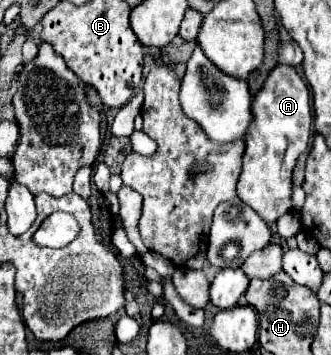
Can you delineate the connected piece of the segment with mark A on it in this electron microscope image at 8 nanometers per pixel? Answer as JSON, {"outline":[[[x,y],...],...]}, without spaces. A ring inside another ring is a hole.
{"outline":[[[275,66],[251,102],[253,122],[245,134],[243,172],[237,196],[251,206],[265,222],[275,222],[291,210],[291,172],[297,158],[309,146],[311,102],[309,90],[293,66]]]}

